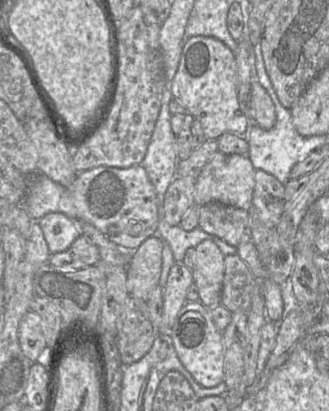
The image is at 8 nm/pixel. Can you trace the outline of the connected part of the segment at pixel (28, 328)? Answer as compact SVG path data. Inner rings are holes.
M29 311L20 321L19 343L25 356L32 362L36 362L47 347L42 320L37 313Z

